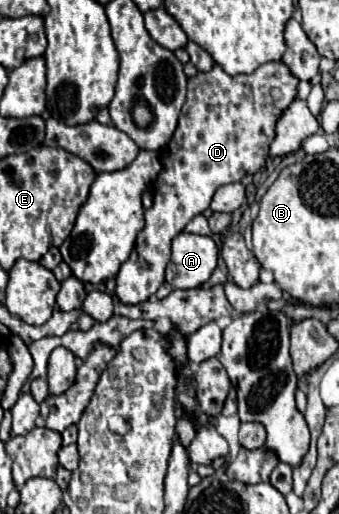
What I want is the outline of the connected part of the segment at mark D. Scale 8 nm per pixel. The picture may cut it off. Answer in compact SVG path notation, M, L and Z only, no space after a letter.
M269 62L259 66L253 74L245 76L229 76L219 66L211 72L199 72L197 76L189 78L187 84L187 100L179 114L177 130L165 148L161 160L163 170L155 180L153 186L153 206L145 210L145 228L137 234L135 248L129 260L121 266L117 274L117 288L115 294L123 304L139 304L151 296L151 280L153 280L153 294L165 282L165 266L171 254L171 240L181 234L187 222L209 208L215 190L223 184L239 182L247 172L255 174L269 156L269 144L275 138L275 122L287 110L287 106L295 100L297 94L297 78L291 76L289 68L283 62Z

